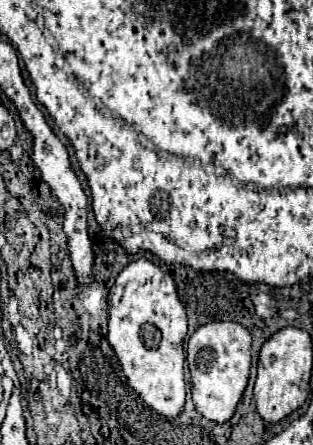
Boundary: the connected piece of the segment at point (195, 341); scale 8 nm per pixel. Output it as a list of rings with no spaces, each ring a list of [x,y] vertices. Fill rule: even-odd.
[[[211,321],[201,325],[189,339],[187,363],[195,409],[209,421],[225,423],[247,387],[251,369],[251,333],[235,321]]]

